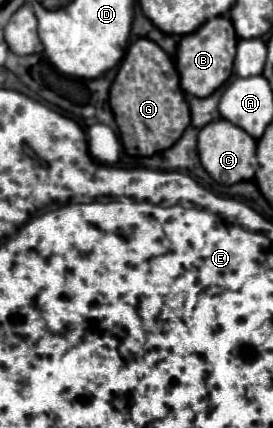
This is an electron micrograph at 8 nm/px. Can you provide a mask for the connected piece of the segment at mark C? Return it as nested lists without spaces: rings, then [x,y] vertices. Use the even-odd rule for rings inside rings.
[[[217,119],[213,123],[207,123],[199,131],[197,151],[199,151],[201,165],[205,167],[205,171],[217,183],[233,185],[233,183],[239,183],[239,181],[251,181],[253,175],[255,175],[255,169],[257,169],[257,141],[247,131],[243,131],[241,127],[233,125],[227,119]]]

